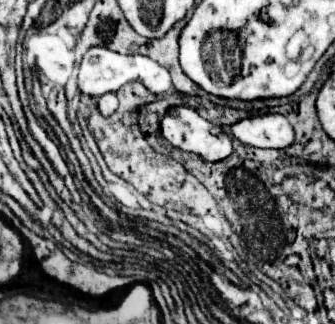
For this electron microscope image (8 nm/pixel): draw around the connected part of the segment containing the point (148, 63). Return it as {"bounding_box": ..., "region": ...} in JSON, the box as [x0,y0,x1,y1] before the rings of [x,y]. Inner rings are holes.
{"bounding_box":[79,48,171,96],"region":[[[91,48],[81,62],[79,68],[79,90],[83,94],[89,96],[103,96],[107,92],[117,92],[123,84],[131,82],[131,80],[139,80],[151,94],[165,94],[171,90],[171,76],[167,72],[167,68],[159,66],[155,60],[141,56],[141,54],[133,54],[133,56],[123,56],[117,52],[111,52],[109,48]]]}

